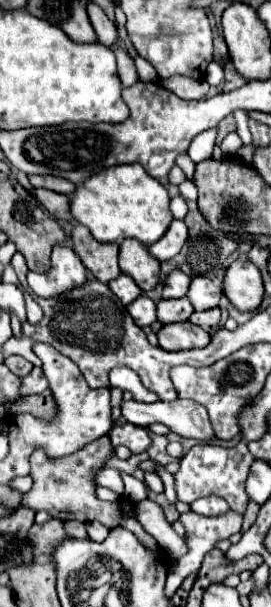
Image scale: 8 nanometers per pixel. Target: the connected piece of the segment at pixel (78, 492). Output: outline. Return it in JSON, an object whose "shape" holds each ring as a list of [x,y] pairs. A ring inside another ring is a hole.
{"shape":[[[108,435],[96,439],[94,443],[86,445],[84,449],[80,449],[78,453],[70,455],[70,457],[62,457],[62,459],[50,459],[44,457],[42,451],[34,451],[34,455],[30,457],[30,477],[34,479],[34,485],[28,493],[22,495],[22,503],[20,507],[28,507],[34,513],[38,511],[48,511],[54,519],[62,519],[62,521],[82,521],[82,523],[90,523],[90,521],[100,521],[104,527],[108,529],[118,529],[120,521],[124,517],[136,517],[136,507],[132,501],[128,499],[120,499],[114,503],[106,503],[96,499],[96,483],[92,481],[92,473],[98,471],[106,459],[112,453],[112,443],[108,439]]]}

